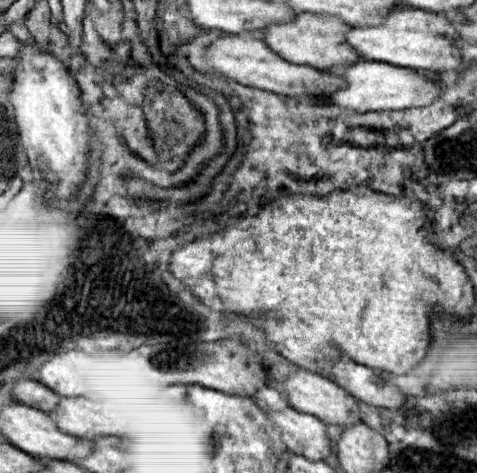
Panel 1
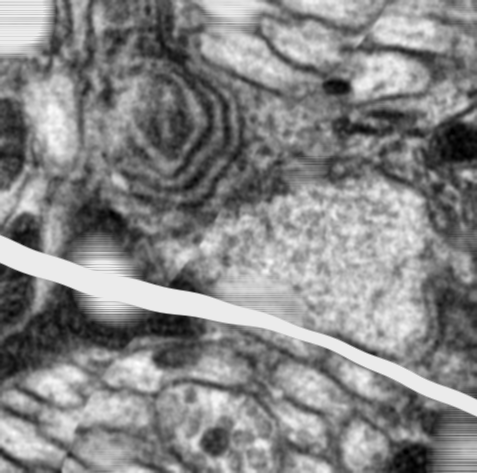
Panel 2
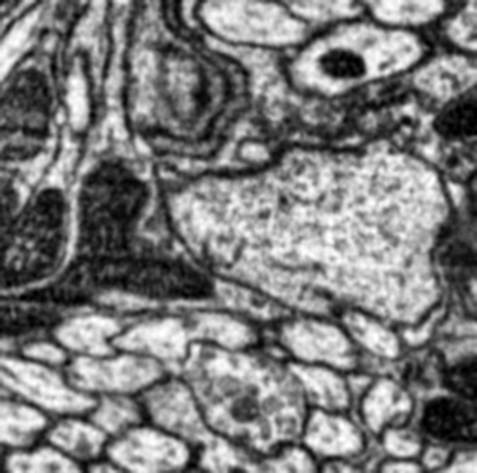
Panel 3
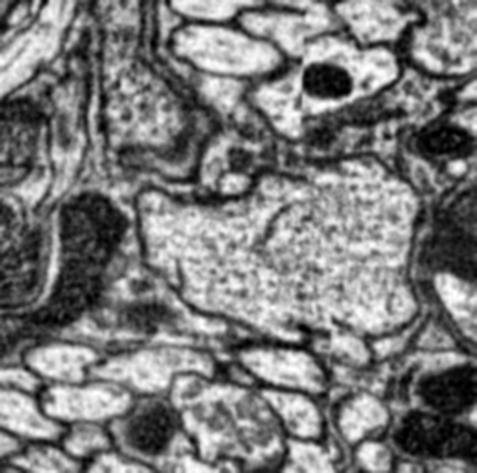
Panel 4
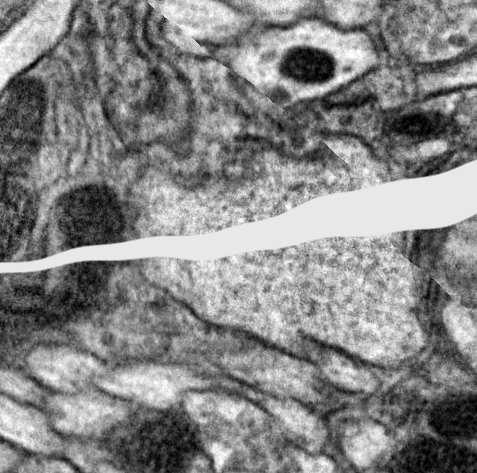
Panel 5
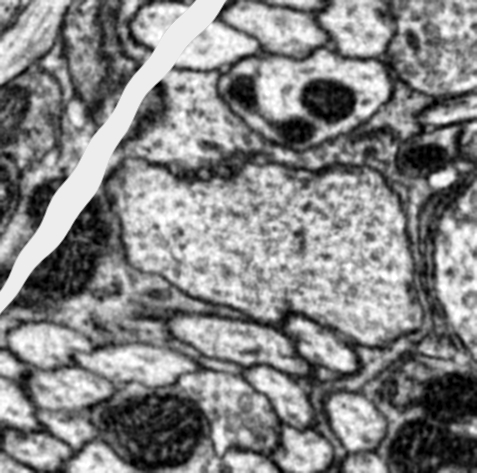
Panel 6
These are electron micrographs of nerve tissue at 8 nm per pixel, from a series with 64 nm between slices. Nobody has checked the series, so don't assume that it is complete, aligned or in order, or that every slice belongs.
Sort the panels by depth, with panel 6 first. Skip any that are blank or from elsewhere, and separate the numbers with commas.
6, 5, 4, 3, 2, 1

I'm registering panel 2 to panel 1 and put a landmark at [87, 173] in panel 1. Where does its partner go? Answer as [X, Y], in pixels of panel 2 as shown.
[91, 169]

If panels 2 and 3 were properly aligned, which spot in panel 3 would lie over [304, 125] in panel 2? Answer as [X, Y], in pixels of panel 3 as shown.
[317, 103]

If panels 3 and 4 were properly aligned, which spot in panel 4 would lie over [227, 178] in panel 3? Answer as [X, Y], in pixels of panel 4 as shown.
[214, 212]

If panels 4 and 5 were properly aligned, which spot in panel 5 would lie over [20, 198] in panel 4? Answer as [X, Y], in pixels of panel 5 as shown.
[27, 188]

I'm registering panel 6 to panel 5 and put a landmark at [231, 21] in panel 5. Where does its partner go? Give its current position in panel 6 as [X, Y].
[253, 51]

